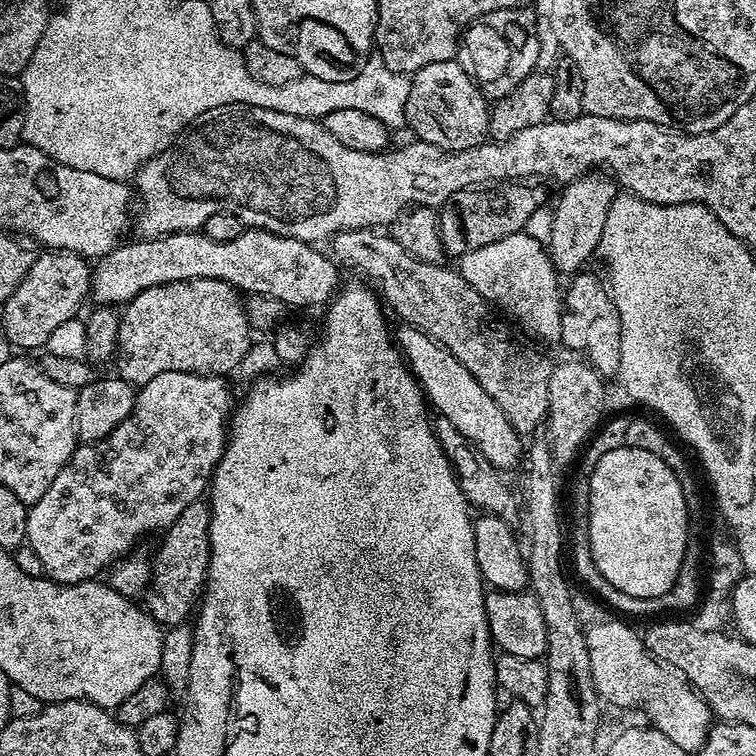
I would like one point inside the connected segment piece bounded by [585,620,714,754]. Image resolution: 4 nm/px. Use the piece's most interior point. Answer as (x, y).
(626, 675)

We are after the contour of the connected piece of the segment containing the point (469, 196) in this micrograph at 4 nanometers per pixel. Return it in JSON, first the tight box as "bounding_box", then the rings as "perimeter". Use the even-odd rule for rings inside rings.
{"bounding_box":[438,182,549,258],"perimeter":[[[508,182],[495,190],[477,186],[451,196],[438,209],[443,251],[448,254],[453,252],[453,257],[459,258],[470,250],[479,250],[482,246],[490,246],[490,242],[498,242],[498,238],[525,231],[530,214],[549,203],[547,190],[532,186],[528,182]]]}

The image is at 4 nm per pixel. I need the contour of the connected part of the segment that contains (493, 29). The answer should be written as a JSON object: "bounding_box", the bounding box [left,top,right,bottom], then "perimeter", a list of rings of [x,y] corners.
{"bounding_box":[462,6,540,98],"perimeter":[[[524,6],[503,8],[494,10],[485,16],[479,16],[477,20],[468,25],[462,37],[462,56],[466,61],[468,72],[479,84],[481,92],[489,98],[499,98],[510,94],[510,90],[514,90],[514,86],[518,86],[518,82],[533,75],[535,68],[532,67],[540,60],[540,40],[536,37],[536,20],[527,12],[526,8]]]}

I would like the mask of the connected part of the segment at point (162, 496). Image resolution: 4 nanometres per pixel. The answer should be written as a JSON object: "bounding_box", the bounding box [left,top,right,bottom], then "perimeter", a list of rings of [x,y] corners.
{"bounding_box":[26,372,234,584],"perimeter":[[[189,372],[158,374],[158,378],[150,378],[150,382],[146,382],[137,391],[136,401],[130,414],[106,439],[81,443],[72,451],[72,457],[68,459],[66,466],[62,466],[58,478],[54,478],[54,482],[50,482],[50,490],[46,490],[46,494],[42,494],[42,498],[38,498],[38,502],[31,504],[28,509],[26,542],[34,550],[34,554],[38,554],[44,567],[44,576],[47,579],[56,584],[81,584],[83,580],[97,579],[101,575],[99,572],[107,573],[113,564],[129,555],[135,549],[132,547],[143,536],[148,536],[151,532],[163,533],[176,521],[178,514],[182,514],[182,510],[186,510],[186,506],[201,499],[209,491],[212,483],[212,471],[218,466],[224,453],[224,446],[228,442],[228,425],[234,411],[234,399],[232,400],[232,392],[228,389],[228,382],[222,376],[199,376]]]}

